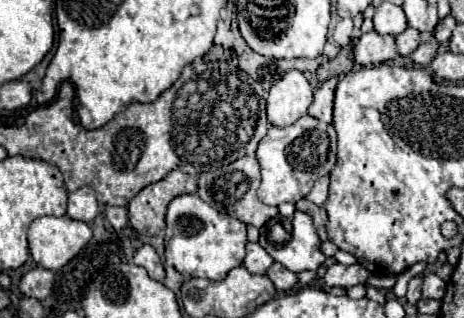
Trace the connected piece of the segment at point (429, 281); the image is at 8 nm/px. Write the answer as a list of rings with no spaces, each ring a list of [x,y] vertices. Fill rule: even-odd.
[[[434,273],[424,275],[424,283],[422,283],[422,297],[424,299],[442,301],[444,293],[446,293],[446,283],[438,275],[434,275]]]

